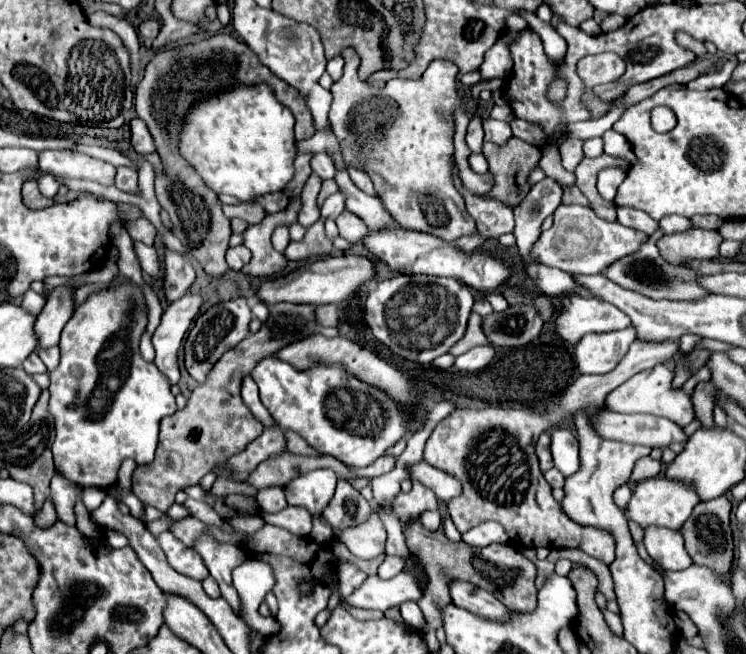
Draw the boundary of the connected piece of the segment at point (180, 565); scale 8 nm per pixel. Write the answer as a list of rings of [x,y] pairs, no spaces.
[[[164,532],[158,536],[158,542],[162,546],[162,550],[166,552],[168,556],[168,564],[184,574],[184,576],[190,576],[194,580],[204,580],[210,572],[202,560],[202,556],[198,556],[196,550],[192,548],[186,548],[172,532]]]

